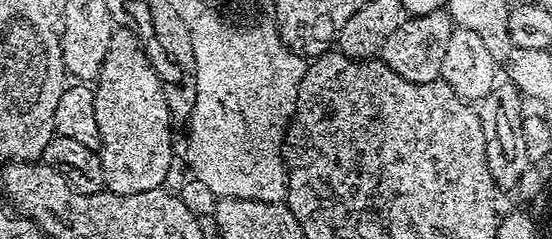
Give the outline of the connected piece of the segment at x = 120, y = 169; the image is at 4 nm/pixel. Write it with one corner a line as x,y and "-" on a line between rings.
128,29
111,31
108,52
93,90
96,126
102,139
100,155
104,166
105,191
123,196
163,187
167,183
165,180
170,172
170,163
174,160
174,136
170,133
170,100
162,89
162,80
158,77
157,70
150,68
145,54
138,49
137,38

